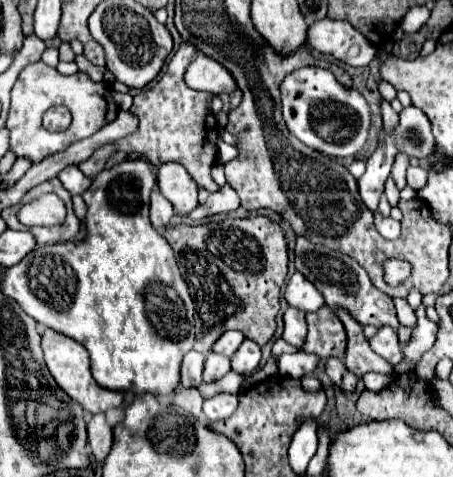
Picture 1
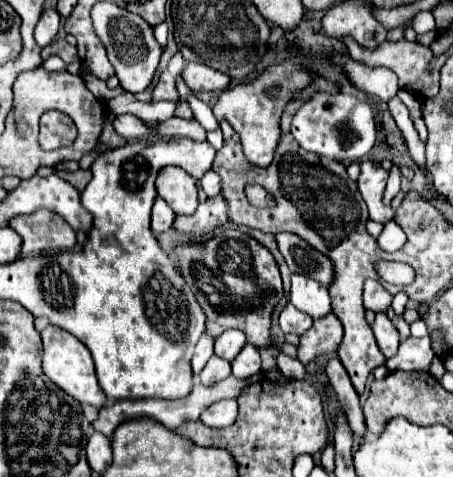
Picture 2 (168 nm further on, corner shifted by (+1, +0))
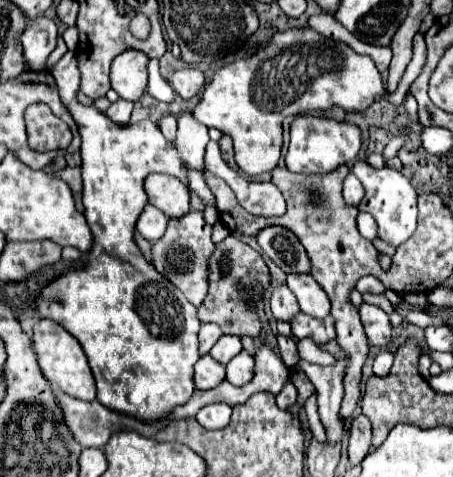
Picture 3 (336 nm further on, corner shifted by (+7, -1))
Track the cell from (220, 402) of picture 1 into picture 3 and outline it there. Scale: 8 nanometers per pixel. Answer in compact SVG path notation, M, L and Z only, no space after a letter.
M212 403L212 405L202 407L198 411L196 419L204 429L222 429L228 425L230 415L232 415L232 407L228 407L224 403Z

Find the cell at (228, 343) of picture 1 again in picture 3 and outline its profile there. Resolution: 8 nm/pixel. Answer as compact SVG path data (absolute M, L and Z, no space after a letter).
M222 335L222 337L218 339L218 343L212 347L210 355L212 355L212 357L218 361L218 363L226 365L226 363L228 363L232 357L236 357L240 351L242 351L242 343L240 343L240 337Z

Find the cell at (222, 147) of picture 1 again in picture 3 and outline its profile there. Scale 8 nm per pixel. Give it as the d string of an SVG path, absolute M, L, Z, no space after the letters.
M68 51L54 67L50 67L50 73L56 81L60 99L64 101L64 107L68 107L68 111L72 113L72 119L76 121L78 133L82 137L80 155L82 155L82 179L84 179L84 207L86 207L88 225L94 233L94 247L88 255L88 263L84 269L70 271L42 289L42 293L36 297L38 313L42 317L56 319L68 333L72 333L80 341L96 379L98 401L104 407L136 417L144 423L156 423L166 415L170 415L178 405L188 403L192 397L194 363L200 359L198 351L200 321L196 317L196 307L184 297L184 293L176 289L166 277L156 273L152 263L148 263L142 257L138 245L134 243L134 225L146 207L146 191L142 183L150 173L160 171L188 183L182 163L188 163L192 169L202 171L204 149L206 143L210 141L208 127L196 121L190 109L180 113L176 143L170 143L160 133L154 121L138 121L124 127L116 125L94 105L78 103L80 69L74 51Z

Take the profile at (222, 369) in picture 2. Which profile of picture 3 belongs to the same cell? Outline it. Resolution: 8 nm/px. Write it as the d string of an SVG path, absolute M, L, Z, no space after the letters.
M204 355L198 363L196 363L196 389L214 389L216 385L220 385L226 377L224 373L224 365L214 361L210 355Z

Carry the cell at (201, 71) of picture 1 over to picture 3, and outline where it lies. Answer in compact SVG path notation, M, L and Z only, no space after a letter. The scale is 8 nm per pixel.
M184 67L172 75L170 85L182 99L188 101L204 89L204 73L196 67Z

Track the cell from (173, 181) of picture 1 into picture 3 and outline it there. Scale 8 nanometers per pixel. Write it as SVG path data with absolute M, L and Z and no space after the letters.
M148 175L144 179L144 189L148 201L154 207L160 207L168 217L180 217L190 211L190 191L180 179L172 175Z

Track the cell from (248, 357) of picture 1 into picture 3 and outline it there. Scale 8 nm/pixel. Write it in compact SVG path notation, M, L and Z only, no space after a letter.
M246 351L238 353L228 365L226 365L226 379L232 385L246 385L254 377L254 357L248 355Z

